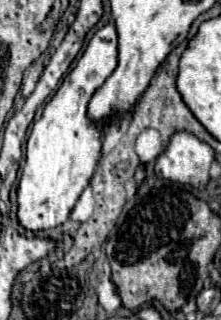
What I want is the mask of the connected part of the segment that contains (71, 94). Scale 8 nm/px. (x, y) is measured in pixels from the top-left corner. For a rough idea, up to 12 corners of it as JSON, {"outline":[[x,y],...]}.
{"outline":[[94,33],[26,145],[18,219],[64,223],[104,133],[88,103],[116,69],[118,33]]}

